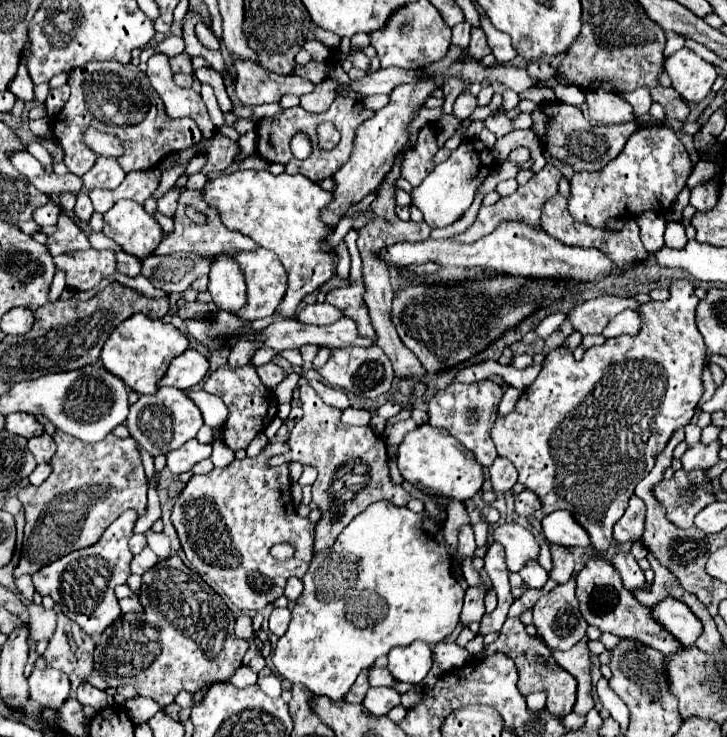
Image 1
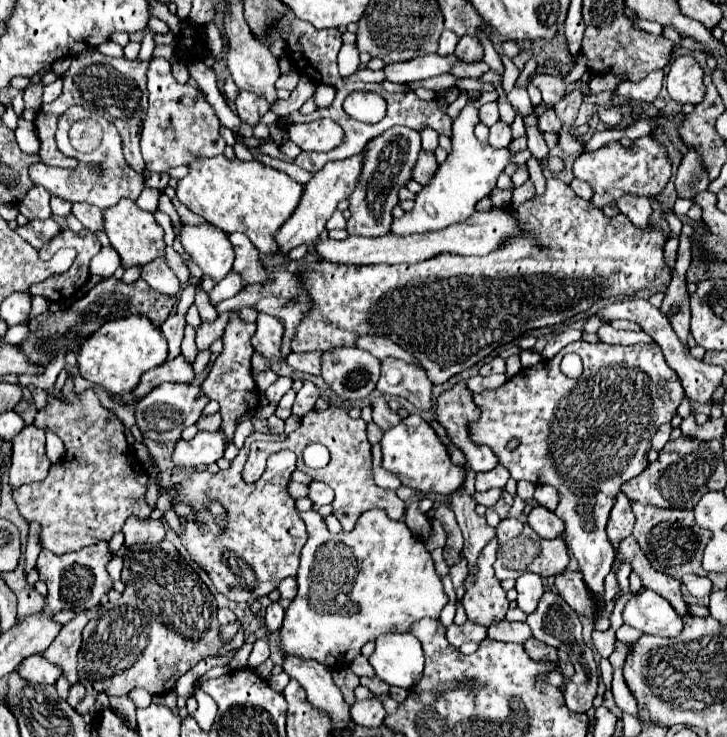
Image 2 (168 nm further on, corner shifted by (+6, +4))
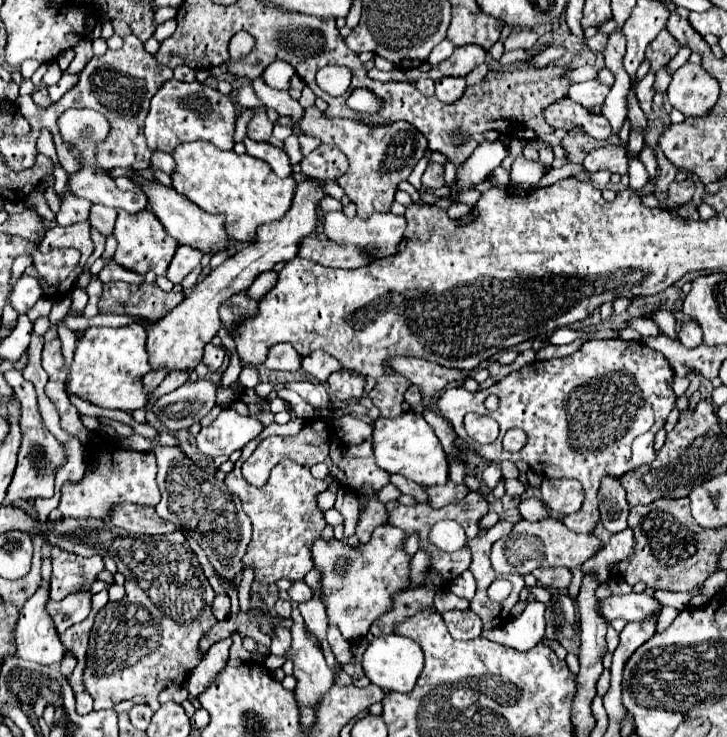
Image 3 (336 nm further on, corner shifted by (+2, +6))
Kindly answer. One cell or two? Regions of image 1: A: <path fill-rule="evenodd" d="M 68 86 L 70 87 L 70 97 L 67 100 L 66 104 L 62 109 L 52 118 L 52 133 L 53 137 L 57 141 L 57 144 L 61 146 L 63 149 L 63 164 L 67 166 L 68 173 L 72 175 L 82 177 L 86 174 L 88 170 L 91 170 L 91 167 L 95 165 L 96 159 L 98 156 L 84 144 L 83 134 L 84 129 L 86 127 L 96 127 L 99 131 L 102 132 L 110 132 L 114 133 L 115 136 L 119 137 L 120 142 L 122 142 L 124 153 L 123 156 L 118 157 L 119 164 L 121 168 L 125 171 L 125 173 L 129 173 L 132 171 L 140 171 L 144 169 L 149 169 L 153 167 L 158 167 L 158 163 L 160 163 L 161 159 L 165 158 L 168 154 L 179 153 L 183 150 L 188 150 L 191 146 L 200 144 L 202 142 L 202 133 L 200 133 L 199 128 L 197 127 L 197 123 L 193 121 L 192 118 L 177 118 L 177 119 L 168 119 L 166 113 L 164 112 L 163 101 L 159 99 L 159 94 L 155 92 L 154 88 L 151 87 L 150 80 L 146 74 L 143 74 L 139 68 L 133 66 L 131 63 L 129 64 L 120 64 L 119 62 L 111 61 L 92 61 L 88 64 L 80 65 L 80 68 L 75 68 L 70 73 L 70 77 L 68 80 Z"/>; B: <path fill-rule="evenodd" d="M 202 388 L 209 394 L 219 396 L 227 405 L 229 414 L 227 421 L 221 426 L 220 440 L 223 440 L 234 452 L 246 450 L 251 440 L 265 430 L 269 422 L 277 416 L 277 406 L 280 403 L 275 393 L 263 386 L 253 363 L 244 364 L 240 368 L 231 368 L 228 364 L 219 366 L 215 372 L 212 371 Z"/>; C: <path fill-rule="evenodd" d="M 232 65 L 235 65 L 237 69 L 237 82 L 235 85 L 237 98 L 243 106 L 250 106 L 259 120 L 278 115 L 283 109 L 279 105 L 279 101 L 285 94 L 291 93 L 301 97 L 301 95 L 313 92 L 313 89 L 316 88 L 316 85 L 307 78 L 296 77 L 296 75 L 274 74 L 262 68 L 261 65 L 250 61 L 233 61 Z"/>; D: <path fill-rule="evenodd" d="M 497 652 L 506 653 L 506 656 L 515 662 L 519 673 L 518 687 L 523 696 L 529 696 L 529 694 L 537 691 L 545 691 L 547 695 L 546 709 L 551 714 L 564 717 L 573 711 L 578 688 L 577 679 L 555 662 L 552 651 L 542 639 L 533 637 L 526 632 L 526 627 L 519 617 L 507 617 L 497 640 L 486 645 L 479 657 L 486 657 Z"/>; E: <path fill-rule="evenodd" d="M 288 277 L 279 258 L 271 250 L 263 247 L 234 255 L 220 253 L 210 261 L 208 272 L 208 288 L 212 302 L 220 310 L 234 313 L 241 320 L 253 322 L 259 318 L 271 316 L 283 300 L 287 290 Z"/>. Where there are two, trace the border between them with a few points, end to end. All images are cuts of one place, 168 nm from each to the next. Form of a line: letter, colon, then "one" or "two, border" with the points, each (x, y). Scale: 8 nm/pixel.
A: one
B: one
C: two, border (278, 103), (272, 101), (251, 107)
D: one
E: two, border (234, 255), (244, 277), (245, 300), (242, 306), (233, 312)

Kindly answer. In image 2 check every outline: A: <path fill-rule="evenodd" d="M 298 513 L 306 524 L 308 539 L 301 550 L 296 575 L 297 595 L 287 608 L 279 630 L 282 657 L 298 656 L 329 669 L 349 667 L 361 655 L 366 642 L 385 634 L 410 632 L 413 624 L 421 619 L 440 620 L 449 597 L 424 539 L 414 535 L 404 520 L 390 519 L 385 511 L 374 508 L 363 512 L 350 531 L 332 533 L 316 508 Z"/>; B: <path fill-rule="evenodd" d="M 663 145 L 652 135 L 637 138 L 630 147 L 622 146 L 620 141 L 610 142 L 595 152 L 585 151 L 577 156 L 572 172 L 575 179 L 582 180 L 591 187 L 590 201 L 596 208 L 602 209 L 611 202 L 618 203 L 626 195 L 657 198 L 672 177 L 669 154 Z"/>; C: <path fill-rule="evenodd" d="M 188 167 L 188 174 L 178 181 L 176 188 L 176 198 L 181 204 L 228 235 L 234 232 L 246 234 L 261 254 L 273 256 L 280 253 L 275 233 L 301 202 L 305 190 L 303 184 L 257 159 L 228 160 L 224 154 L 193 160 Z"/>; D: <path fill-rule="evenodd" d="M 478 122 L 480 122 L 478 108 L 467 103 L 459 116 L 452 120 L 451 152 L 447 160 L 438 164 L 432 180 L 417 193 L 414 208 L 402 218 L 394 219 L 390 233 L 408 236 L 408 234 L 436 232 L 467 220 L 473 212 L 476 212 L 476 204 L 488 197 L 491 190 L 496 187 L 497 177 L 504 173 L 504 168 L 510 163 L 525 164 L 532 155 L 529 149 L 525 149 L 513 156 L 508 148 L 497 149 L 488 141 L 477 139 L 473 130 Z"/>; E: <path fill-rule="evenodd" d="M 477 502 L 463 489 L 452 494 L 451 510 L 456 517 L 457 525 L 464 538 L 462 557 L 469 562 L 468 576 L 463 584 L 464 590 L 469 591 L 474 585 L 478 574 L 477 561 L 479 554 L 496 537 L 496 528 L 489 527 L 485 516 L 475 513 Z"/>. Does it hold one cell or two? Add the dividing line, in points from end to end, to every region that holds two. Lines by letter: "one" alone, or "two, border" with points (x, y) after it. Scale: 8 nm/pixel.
A: one
B: one
C: one
D: one
E: one

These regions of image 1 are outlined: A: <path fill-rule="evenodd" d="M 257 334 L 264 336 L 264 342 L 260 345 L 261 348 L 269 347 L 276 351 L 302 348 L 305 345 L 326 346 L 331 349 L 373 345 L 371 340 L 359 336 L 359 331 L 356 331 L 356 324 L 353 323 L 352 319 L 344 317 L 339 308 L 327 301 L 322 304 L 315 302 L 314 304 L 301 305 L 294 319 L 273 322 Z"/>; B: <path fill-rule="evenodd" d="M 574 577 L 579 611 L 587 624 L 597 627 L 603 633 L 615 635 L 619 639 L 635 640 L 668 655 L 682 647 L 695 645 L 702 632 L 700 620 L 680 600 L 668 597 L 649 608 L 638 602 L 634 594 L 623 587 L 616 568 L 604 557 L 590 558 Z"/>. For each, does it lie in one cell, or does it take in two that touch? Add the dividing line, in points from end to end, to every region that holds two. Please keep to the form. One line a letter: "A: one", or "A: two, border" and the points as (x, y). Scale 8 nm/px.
A: two, border (343, 317), (339, 317), (325, 325), (301, 323), (293, 319)
B: two, border (648, 608), (650, 616), (682, 646)

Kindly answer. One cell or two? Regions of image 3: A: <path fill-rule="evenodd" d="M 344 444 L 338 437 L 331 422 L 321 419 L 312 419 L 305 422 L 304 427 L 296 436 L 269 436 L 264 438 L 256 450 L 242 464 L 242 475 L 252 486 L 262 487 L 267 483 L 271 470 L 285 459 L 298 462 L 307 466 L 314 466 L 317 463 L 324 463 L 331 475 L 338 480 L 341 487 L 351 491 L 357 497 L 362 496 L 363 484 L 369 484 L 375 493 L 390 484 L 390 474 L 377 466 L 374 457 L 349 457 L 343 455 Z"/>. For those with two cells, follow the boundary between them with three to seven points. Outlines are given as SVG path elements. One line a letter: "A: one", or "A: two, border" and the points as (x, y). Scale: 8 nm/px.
A: one

